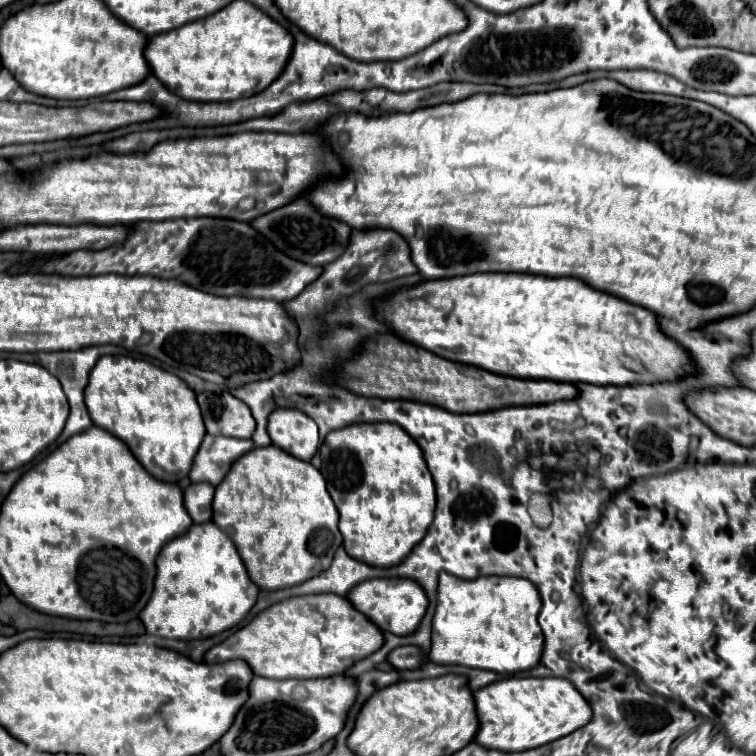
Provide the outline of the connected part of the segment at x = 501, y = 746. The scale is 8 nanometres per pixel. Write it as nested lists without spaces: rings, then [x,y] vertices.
[[[503,678],[475,694],[475,712],[479,730],[475,742],[483,748],[521,752],[539,748],[561,736],[571,734],[591,720],[591,708],[587,700],[565,678]]]

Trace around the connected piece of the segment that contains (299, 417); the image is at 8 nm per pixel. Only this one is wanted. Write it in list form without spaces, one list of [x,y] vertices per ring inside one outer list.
[[[277,408],[269,416],[267,432],[279,448],[285,448],[291,456],[309,462],[319,448],[317,424],[295,408]]]

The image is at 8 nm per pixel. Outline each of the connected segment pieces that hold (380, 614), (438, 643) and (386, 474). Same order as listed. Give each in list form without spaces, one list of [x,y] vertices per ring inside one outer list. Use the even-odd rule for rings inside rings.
[[[373,578],[361,582],[353,588],[353,592],[347,594],[347,600],[353,604],[353,608],[357,608],[357,612],[375,622],[377,628],[397,636],[407,636],[415,632],[429,604],[423,588],[413,584],[413,580],[409,578]]]
[[[441,572],[429,660],[435,664],[461,664],[491,670],[497,674],[531,670],[539,664],[543,650],[543,632],[537,624],[539,608],[541,600],[537,588],[525,578],[479,576],[475,580],[463,580]]]
[[[365,422],[329,432],[325,446],[329,446],[329,458],[321,466],[321,474],[325,476],[327,492],[339,510],[339,530],[345,552],[369,566],[395,566],[403,562],[413,546],[423,540],[435,512],[433,478],[417,442],[399,424]]]

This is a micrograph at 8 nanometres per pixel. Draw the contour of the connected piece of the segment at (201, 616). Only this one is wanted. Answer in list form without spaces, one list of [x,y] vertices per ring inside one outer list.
[[[213,522],[193,524],[185,536],[177,536],[159,552],[153,596],[139,618],[153,636],[207,638],[239,624],[257,602],[257,592],[231,538]]]

